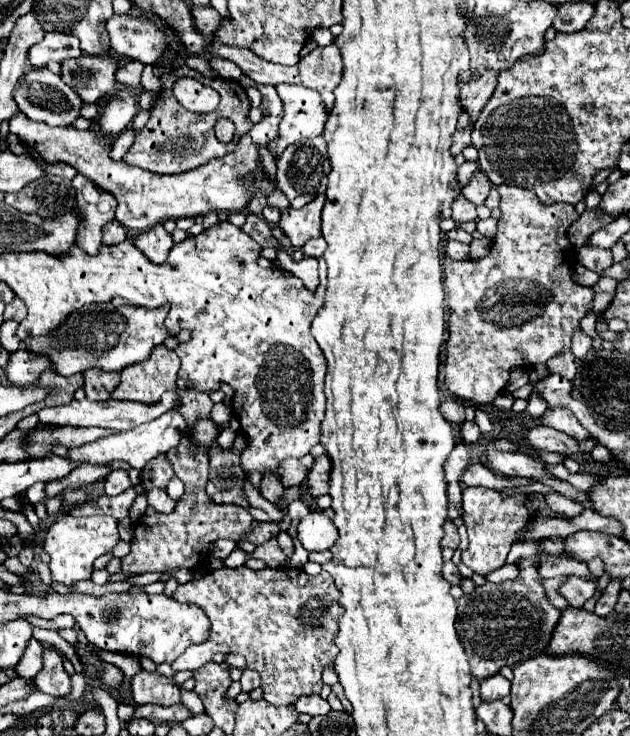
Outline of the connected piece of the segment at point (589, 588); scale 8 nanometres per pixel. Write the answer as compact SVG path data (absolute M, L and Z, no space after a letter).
M571 575L569 581L561 587L561 595L571 603L571 607L581 609L583 603L585 603L587 599L593 597L595 587L597 587L595 583L591 583L591 581L583 581L581 577Z

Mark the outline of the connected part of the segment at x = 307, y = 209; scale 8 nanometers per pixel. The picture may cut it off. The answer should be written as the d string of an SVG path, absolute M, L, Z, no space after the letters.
M317 195L311 203L301 209L287 207L281 211L279 227L289 237L291 245L299 249L305 241L321 237L321 209L325 205L325 195Z

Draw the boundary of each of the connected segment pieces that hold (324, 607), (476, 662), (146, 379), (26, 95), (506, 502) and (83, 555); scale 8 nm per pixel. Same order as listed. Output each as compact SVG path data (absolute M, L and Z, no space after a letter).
M247 565L235 569L221 567L179 585L173 599L201 607L211 621L209 639L189 647L171 665L173 671L195 671L209 663L215 653L239 653L261 675L263 699L271 705L291 705L301 695L321 693L321 673L337 657L333 637L337 635L337 619L341 617L337 587L327 571L313 577L303 569L291 567L265 567L261 571L253 571Z
M520 559L516 564L519 576L515 581L487 581L457 601L457 637L471 663L471 675L479 681L497 675L505 665L519 665L525 659L545 653L561 617L561 611L549 603L541 585L539 563L535 559Z
M157 345L147 361L133 363L121 371L121 383L117 389L111 393L113 399L121 401L139 401L139 403L157 403L165 391L173 391L175 381L177 381L177 371L179 371L179 357L175 351L167 349L165 345Z
M31 69L27 75L23 75L17 83L15 89L15 101L19 111L29 117L31 121L41 121L47 125L69 125L79 117L79 109L83 107L83 101L77 97L77 93L67 87L59 75L43 69L43 71L35 71Z
M467 487L463 491L463 521L469 533L469 547L463 551L463 563L469 569L479 575L487 575L505 563L507 553L517 539L517 531L525 527L531 517L525 507L525 499L527 495L501 497L497 491L485 487Z
M61 513L55 523L47 529L43 549L49 553L51 561L51 577L61 579L63 585L71 587L77 581L89 579L93 573L93 561L108 553L120 540L117 531L117 521L109 517L73 517L67 513Z

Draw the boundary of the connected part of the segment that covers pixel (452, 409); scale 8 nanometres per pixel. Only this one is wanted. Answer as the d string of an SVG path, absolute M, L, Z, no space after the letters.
M455 399L443 401L441 407L439 407L439 411L441 411L441 415L443 415L449 423L453 423L453 425L465 423L465 407L463 407L461 401L455 401Z

